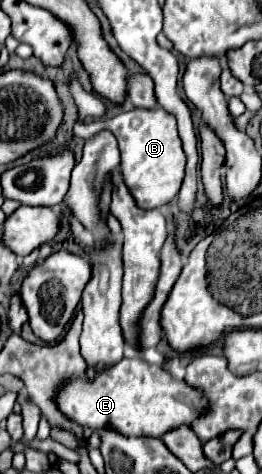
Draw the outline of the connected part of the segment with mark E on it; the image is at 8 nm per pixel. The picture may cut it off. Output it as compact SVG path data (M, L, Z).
M123 358L119 364L99 374L95 382L87 380L87 374L67 382L59 394L57 404L67 418L89 426L109 426L125 436L155 436L161 438L179 426L193 426L211 404L199 388L189 386L185 380L175 380L163 366L149 364L141 358Z

